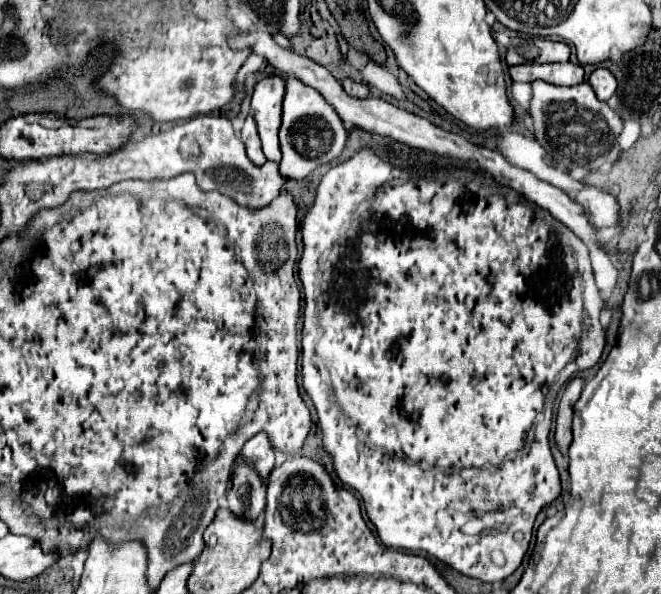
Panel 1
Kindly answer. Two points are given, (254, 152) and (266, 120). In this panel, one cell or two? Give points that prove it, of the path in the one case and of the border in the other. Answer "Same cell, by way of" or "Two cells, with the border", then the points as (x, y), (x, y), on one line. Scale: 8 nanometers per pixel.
Two cells, with the border (252, 115), (255, 119), (258, 128), (258, 133), (262, 142), (263, 154), (267, 157), (267, 161)

